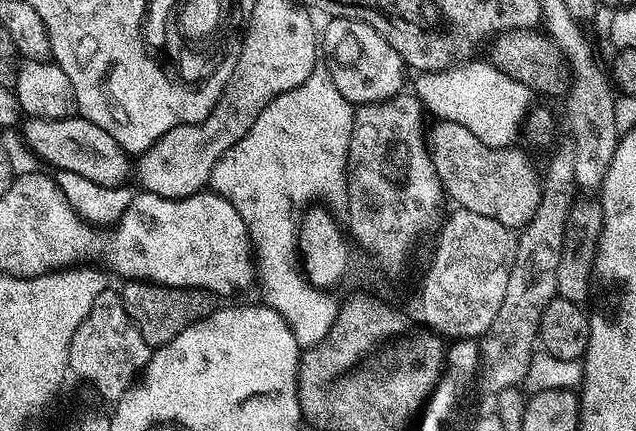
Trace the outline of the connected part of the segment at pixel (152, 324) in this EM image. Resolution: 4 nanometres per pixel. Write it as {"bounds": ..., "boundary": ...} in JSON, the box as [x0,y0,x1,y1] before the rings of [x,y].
{"bounds":[122,281,217,349],"boundary":[[[127,281],[122,285],[125,313],[129,313],[133,325],[137,325],[137,333],[145,337],[152,349],[164,347],[173,341],[173,337],[177,337],[177,333],[181,333],[181,329],[189,329],[189,325],[209,317],[217,307],[216,296],[196,287],[170,287],[146,281]]]}

